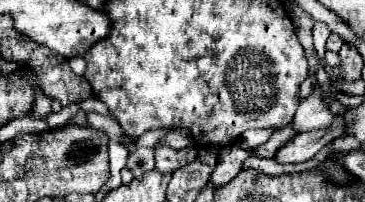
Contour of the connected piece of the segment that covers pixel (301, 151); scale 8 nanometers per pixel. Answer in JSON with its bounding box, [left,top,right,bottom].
[275,115,343,163]

